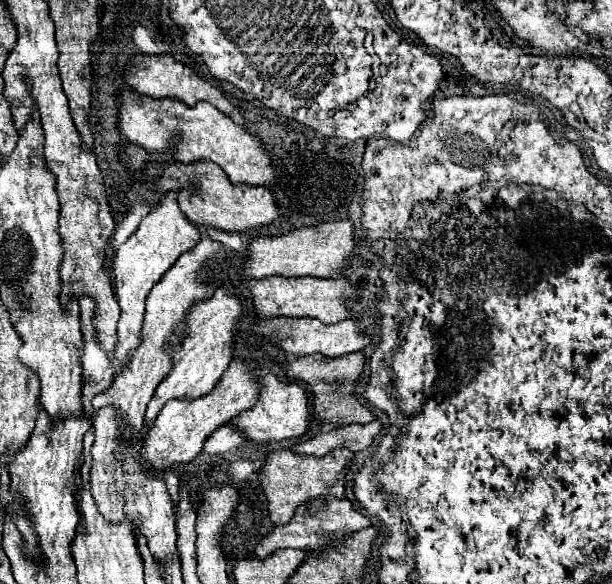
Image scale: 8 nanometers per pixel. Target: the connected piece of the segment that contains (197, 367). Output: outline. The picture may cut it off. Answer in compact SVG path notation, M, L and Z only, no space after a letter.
M217 289L211 299L205 299L205 301L201 301L201 303L193 305L191 311L185 313L185 335L183 335L179 347L177 347L175 351L171 351L169 343L163 345L163 349L165 349L167 355L171 357L171 373L159 383L159 387L157 387L155 393L153 393L153 399L151 399L149 405L147 405L147 413L145 413L145 423L147 423L147 425L155 421L155 417L159 415L161 407L163 407L167 401L171 401L171 399L187 399L187 401L191 401L191 399L203 397L205 393L209 393L209 391L215 387L215 383L221 379L223 371L227 369L227 365L229 365L229 361L231 361L233 327L235 327L239 315L241 315L241 303L239 303L233 295L229 295L225 289Z

